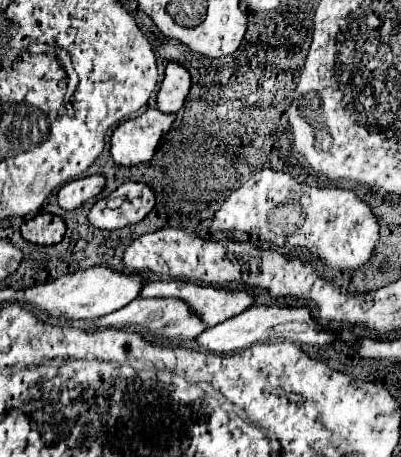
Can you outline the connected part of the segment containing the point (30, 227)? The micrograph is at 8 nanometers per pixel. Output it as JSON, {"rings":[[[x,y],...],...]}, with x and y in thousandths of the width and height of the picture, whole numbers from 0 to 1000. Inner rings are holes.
{"rings":[[[95,468],[80,481],[70,481],[55,495],[55,516],[80,530],[80,534],[105,534],[105,538],[125,538],[125,534],[145,534],[155,525],[165,508],[165,490],[150,473],[135,468]]]}

